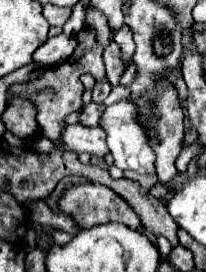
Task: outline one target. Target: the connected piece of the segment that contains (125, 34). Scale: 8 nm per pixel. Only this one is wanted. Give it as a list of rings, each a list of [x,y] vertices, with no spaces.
[[[123,26],[113,35],[113,40],[122,48],[122,60],[124,64],[130,65],[132,63],[132,54],[135,51],[134,40],[132,40],[132,32],[130,26]]]

